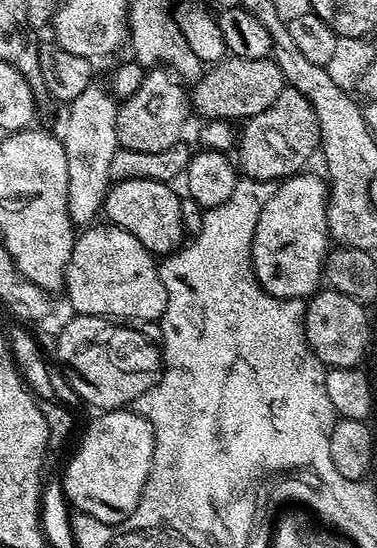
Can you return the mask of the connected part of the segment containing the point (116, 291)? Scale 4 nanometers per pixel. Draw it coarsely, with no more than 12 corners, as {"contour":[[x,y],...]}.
{"contour":[[118,225],[73,242],[72,312],[160,322],[154,254]]}

